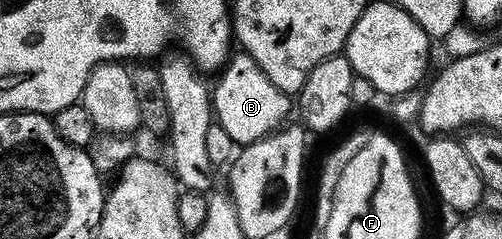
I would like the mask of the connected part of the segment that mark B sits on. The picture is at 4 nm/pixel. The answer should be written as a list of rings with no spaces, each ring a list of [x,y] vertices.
[[[236,52],[218,77],[219,82],[213,85],[213,113],[217,124],[225,127],[229,139],[233,139],[236,146],[252,145],[254,141],[276,132],[288,120],[287,112],[293,109],[292,98],[269,83],[269,75],[255,65],[248,53]]]

